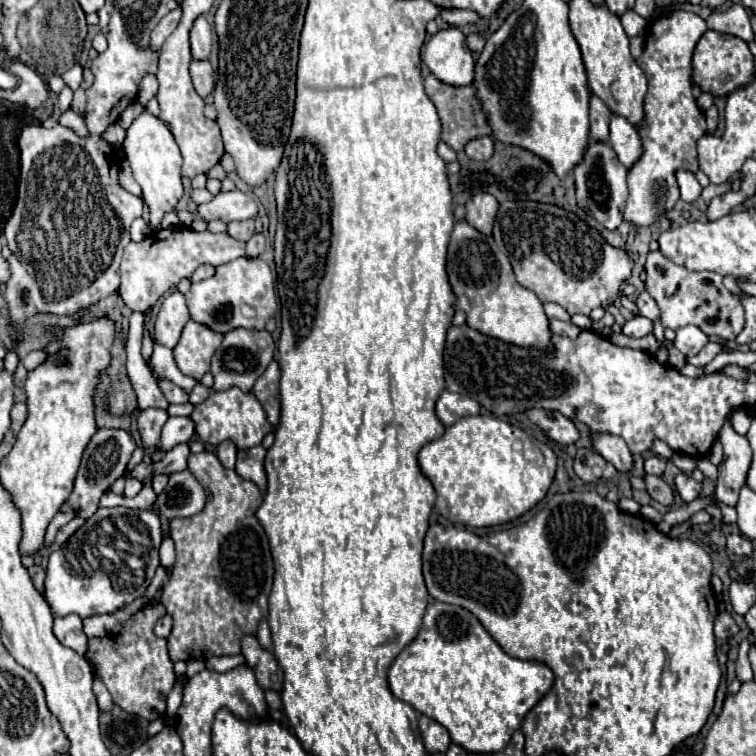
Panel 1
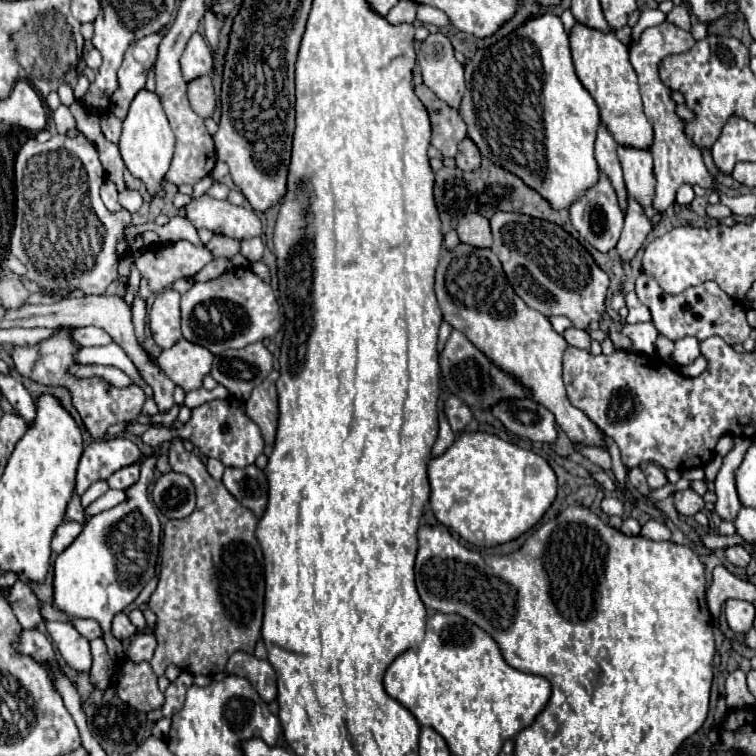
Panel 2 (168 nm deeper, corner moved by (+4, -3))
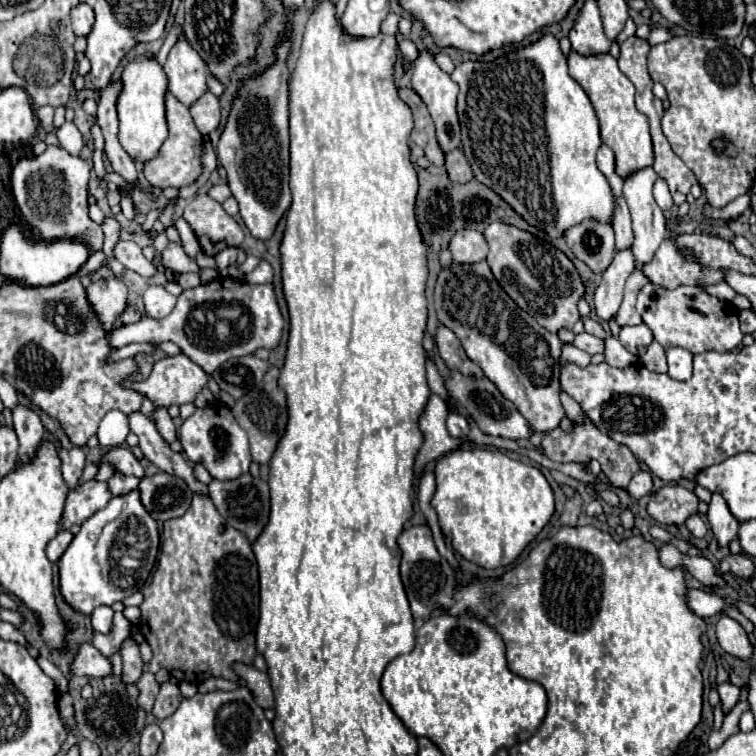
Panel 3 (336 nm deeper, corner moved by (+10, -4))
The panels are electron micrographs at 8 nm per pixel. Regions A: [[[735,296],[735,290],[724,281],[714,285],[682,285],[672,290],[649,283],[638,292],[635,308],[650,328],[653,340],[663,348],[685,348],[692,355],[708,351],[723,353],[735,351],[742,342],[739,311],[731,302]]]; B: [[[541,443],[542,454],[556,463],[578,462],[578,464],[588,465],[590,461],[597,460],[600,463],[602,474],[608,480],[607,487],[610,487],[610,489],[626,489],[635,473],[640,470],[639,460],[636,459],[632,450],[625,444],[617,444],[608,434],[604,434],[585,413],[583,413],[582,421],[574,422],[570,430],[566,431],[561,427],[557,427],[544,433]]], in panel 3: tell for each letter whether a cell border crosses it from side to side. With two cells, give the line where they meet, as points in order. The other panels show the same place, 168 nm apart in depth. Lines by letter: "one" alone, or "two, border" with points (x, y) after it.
A: two, border (697, 285), (711, 295), (730, 302)
B: one

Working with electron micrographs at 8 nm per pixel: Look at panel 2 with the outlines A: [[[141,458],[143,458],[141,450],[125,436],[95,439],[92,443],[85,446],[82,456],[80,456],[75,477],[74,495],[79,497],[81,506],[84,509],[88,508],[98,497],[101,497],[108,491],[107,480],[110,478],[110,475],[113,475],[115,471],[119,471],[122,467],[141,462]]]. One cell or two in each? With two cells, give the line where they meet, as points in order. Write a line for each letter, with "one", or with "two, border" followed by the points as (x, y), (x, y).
A: two, border (106, 480), (103, 478), (96, 480), (79, 498)

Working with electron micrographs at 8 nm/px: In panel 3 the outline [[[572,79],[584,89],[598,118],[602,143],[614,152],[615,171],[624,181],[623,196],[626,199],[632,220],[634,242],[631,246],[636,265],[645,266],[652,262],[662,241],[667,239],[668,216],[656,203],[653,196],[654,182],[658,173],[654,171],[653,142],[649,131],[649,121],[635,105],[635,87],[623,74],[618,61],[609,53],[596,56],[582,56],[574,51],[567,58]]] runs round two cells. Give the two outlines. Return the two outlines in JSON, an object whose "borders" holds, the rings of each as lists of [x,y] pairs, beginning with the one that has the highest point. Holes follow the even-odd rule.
{"borders":[[[[574,51],[567,58],[572,79],[584,89],[598,118],[602,143],[614,152],[615,171],[626,180],[636,171],[653,167],[653,142],[649,131],[649,121],[635,105],[635,87],[623,74],[618,61],[609,53],[596,56],[582,56]]],[[[647,167],[636,171],[632,176],[626,178],[623,184],[623,196],[630,211],[634,233],[631,251],[636,265],[641,267],[652,262],[654,254],[656,254],[658,247],[662,245],[662,241],[667,239],[669,231],[666,226],[668,216],[666,212],[660,209],[653,196],[654,182],[656,182],[657,178],[658,173],[654,171],[654,168]]]]}

